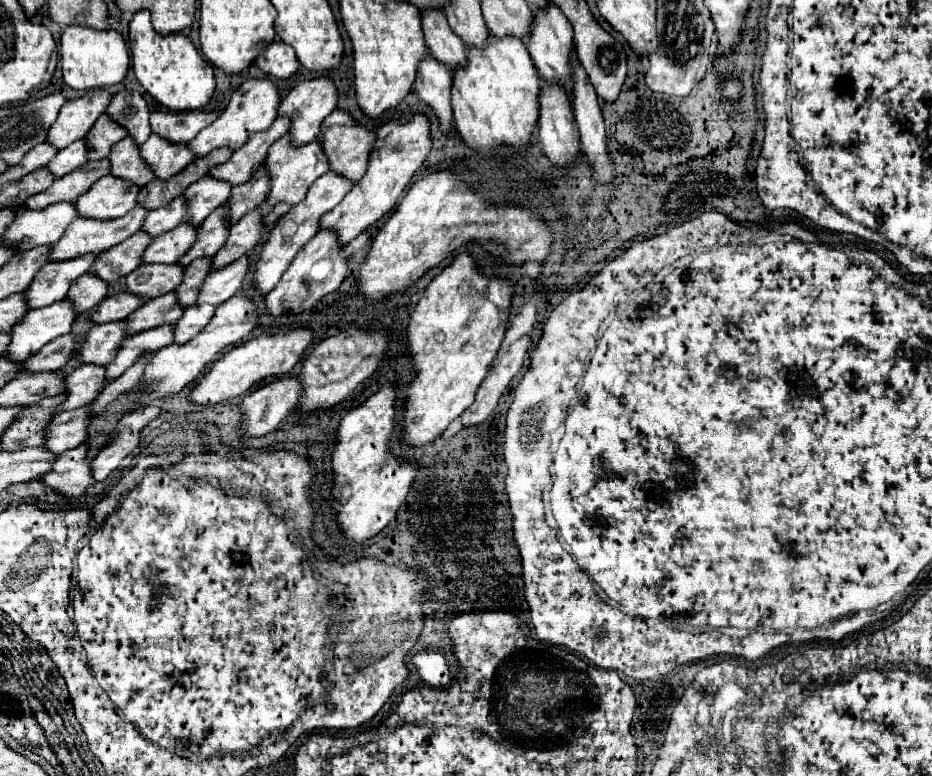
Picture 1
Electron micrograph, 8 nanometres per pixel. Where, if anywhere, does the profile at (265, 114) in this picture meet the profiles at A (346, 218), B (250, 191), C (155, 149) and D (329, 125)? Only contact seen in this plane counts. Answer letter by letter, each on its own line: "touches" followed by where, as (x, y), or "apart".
A: apart
B: apart
C: touches (191, 150)
D: apart

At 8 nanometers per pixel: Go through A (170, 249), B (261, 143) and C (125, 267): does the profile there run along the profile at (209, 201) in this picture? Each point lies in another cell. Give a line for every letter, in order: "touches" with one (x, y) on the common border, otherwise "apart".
A: touches (191, 224)
B: touches (221, 180)
C: apart

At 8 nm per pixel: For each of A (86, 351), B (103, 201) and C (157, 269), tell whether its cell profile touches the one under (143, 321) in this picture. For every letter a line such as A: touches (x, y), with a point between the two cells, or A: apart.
A: touches (125, 328)
B: apart
C: touches (161, 295)

